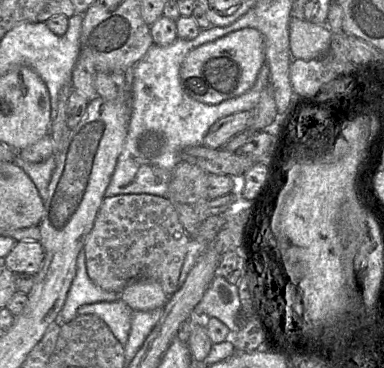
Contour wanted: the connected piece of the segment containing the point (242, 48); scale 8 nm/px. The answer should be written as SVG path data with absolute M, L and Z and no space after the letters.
M244 28L191 50L181 64L180 83L194 100L215 105L246 93L254 85L264 62L263 35L254 28Z

